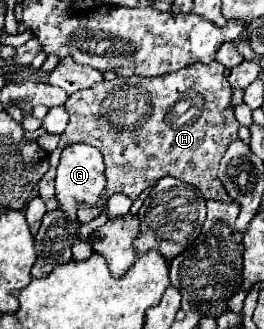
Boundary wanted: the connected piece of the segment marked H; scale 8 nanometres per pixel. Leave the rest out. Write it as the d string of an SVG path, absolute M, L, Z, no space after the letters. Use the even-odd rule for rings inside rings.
M213 61L209 65L195 63L195 65L189 65L181 71L165 75L165 77L151 77L151 79L117 77L115 81L103 81L103 83L97 83L85 91L73 93L69 97L69 101L65 103L65 109L71 115L69 125L61 135L59 149L55 149L49 155L49 163L51 163L49 173L45 173L45 177L39 181L39 195L45 201L47 211L57 209L53 179L55 179L55 169L59 164L61 151L63 151L63 147L77 143L77 141L91 143L93 147L97 147L103 153L105 177L107 177L107 189L103 191L99 203L97 205L79 205L77 215L79 215L81 223L89 223L91 219L99 217L107 199L113 193L123 193L131 199L137 199L141 195L141 191L157 185L157 181L167 175L199 187L205 199L233 201L233 199L229 199L221 181L217 179L219 161L225 155L229 143L237 139L237 129L239 129L239 123L237 123L233 109L231 109L233 107L231 105L231 87L229 87L223 71L225 69L221 65L217 65L217 61Z

